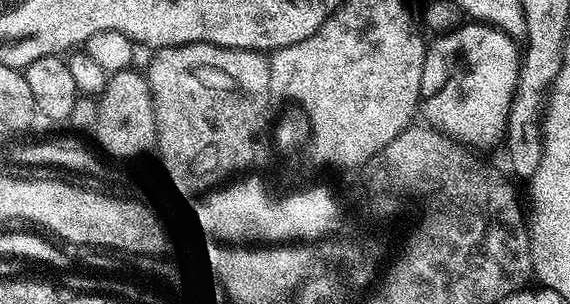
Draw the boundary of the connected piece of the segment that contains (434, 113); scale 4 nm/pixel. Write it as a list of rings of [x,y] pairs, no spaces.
[[[479,21],[465,22],[458,29],[435,36],[427,44],[422,65],[422,85],[420,86],[419,114],[423,122],[436,131],[448,135],[457,143],[469,149],[486,149],[505,138],[508,128],[508,114],[519,83],[521,52],[516,51],[517,40],[501,31],[499,27],[489,27]]]

